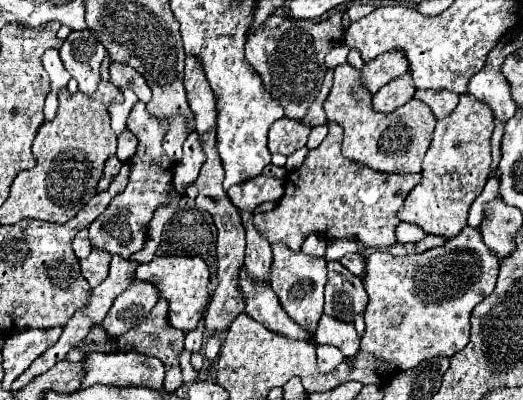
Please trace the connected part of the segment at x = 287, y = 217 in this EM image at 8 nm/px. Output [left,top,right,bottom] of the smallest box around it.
[254,124,422,252]

